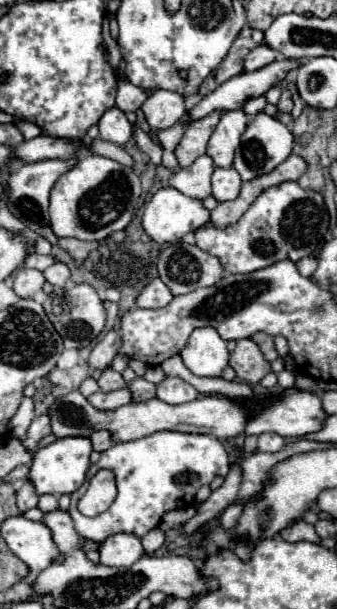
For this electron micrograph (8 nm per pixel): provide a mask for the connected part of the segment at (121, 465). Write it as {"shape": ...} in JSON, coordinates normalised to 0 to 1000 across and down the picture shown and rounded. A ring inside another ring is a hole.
{"shape":[[[466,709],[389,726],[347,726],[323,739],[300,742],[300,752],[258,775],[258,791],[288,772],[329,772],[347,791],[347,818],[306,844],[258,851],[228,837],[228,821],[246,811],[211,811],[205,844],[223,857],[223,870],[240,883],[300,893],[318,880],[377,874],[401,880],[430,880],[442,870],[466,867],[478,847],[501,837],[567,831],[585,805],[620,795],[638,782],[668,782],[680,775],[680,745],[668,732],[614,713],[543,713],[543,709]]]}

